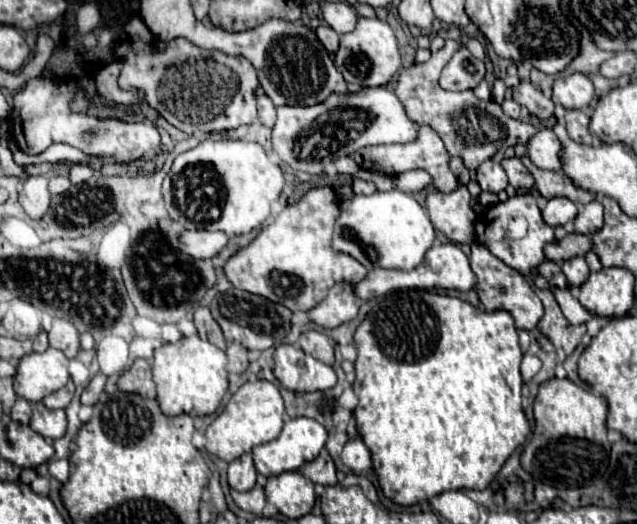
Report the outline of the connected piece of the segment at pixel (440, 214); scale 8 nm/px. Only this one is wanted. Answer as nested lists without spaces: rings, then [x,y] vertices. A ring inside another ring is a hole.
[[[460,185],[452,193],[430,191],[426,195],[426,211],[428,217],[440,233],[444,233],[454,243],[474,243],[474,211],[472,211],[472,195],[466,185]]]

